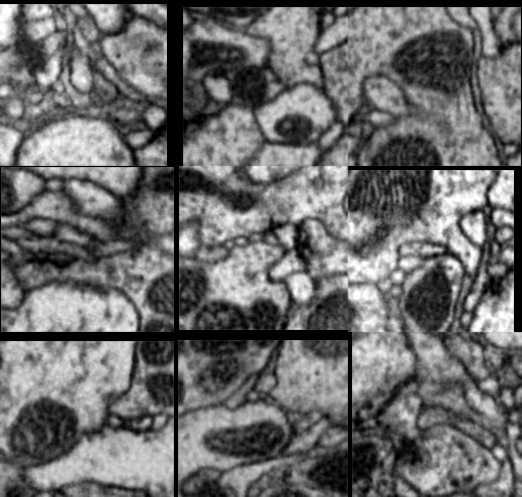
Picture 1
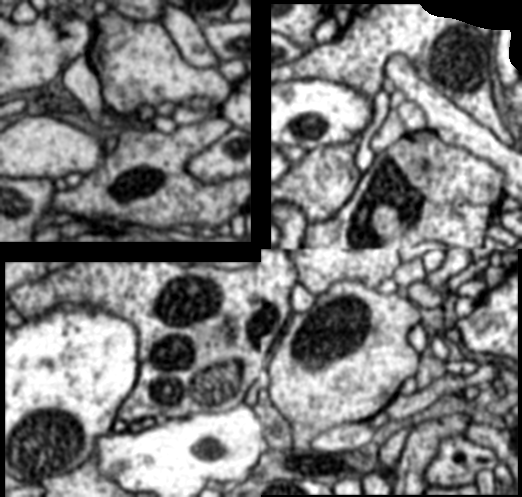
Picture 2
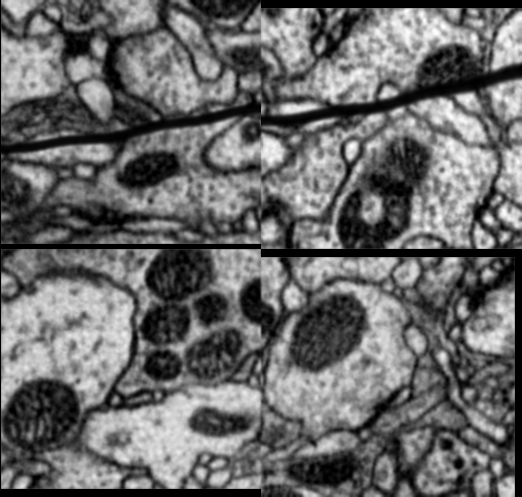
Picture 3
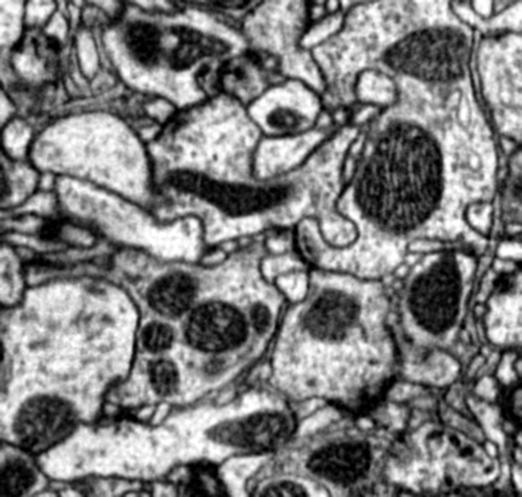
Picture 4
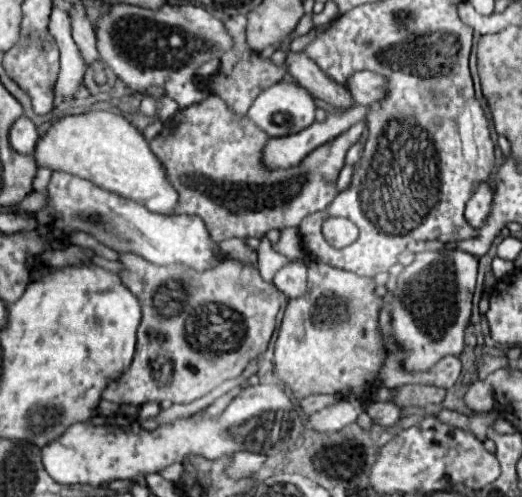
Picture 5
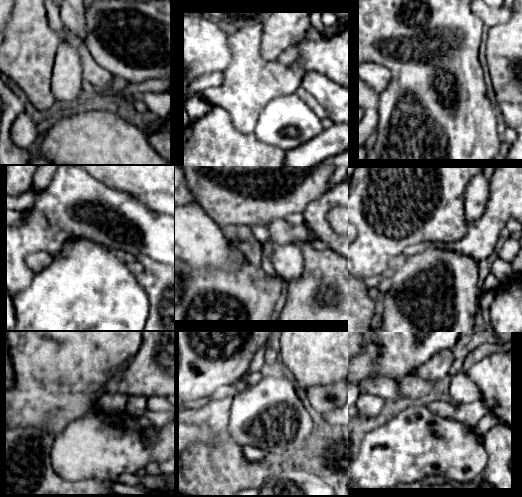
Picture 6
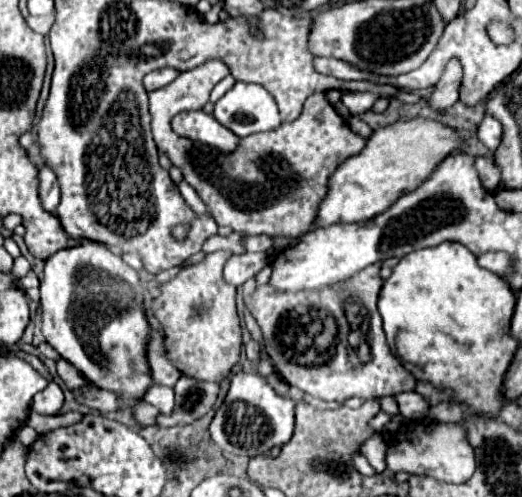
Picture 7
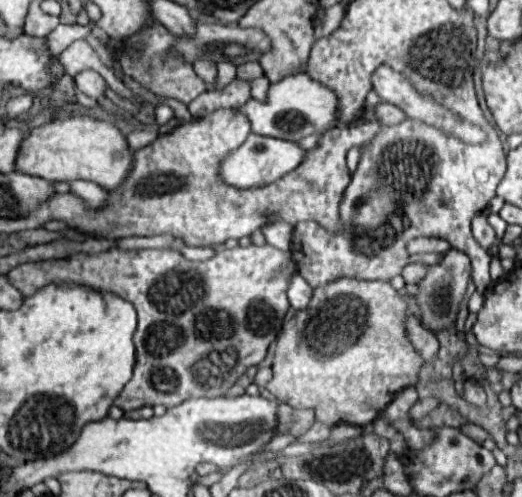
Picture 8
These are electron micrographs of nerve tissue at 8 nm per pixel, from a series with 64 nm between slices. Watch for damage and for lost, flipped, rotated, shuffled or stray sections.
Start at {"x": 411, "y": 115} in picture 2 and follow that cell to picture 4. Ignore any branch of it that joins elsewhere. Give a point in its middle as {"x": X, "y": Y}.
{"x": 365, "y": 113}

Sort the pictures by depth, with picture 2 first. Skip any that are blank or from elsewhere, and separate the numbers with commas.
2, 3, 8, 1, 4, 5, 6, 7

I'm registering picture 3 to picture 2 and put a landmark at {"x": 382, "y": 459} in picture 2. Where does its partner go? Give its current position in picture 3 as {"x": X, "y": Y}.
{"x": 379, "y": 465}

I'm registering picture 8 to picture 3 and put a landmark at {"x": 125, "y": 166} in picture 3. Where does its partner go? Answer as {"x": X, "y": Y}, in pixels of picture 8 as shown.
{"x": 127, "y": 184}

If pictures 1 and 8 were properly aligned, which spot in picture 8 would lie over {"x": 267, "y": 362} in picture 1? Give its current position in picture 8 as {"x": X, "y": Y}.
{"x": 263, "y": 353}

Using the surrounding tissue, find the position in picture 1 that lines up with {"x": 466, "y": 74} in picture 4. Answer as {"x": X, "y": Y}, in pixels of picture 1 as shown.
{"x": 465, "y": 81}

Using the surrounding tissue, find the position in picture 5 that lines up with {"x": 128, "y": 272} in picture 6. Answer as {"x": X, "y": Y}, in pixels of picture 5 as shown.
{"x": 122, "y": 274}

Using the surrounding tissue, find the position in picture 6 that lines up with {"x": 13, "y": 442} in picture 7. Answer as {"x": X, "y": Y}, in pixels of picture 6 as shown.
{"x": 497, "y": 433}

